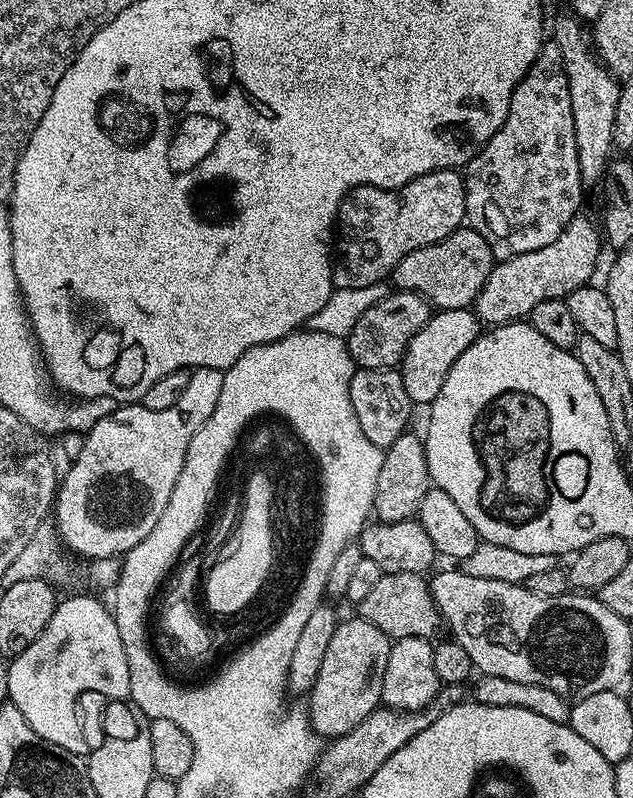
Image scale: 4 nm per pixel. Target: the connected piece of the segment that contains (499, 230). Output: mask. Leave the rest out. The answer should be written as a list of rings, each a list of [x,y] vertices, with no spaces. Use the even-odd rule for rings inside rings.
[[[545,42],[530,70],[512,92],[506,122],[482,146],[482,150],[462,169],[464,215],[475,232],[482,234],[493,257],[503,262],[512,256],[550,246],[581,211],[580,195],[586,192],[578,170],[578,142],[574,142],[574,110],[570,110],[568,75],[562,66],[562,50],[555,42]]]

